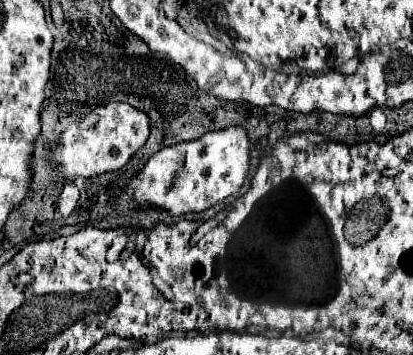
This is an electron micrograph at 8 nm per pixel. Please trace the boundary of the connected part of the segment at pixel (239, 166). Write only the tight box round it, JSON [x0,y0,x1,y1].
[115,125,251,215]

